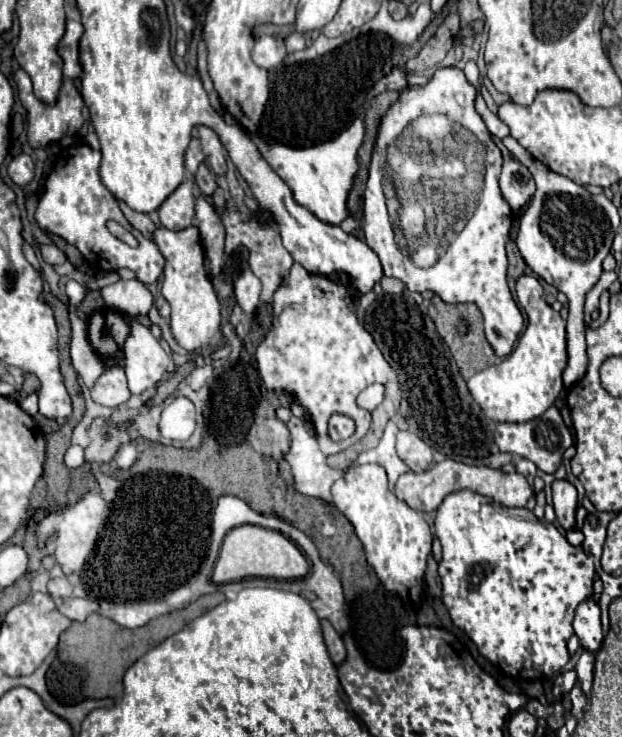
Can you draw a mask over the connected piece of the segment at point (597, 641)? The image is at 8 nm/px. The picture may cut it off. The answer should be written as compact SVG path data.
M589 598L577 608L575 620L573 620L573 628L575 628L575 634L579 636L581 646L591 652L597 652L603 640L599 616L601 616L599 604L593 598Z

